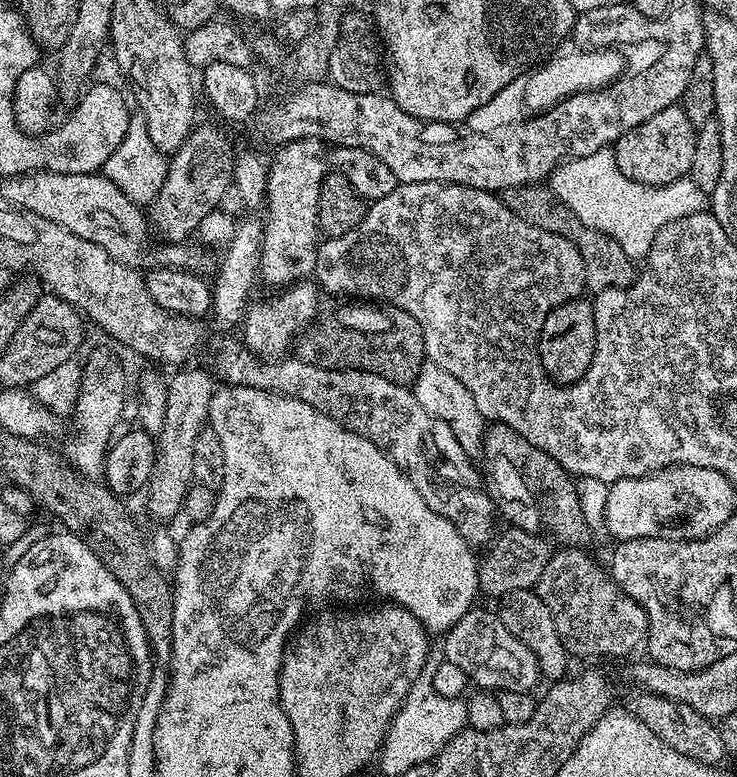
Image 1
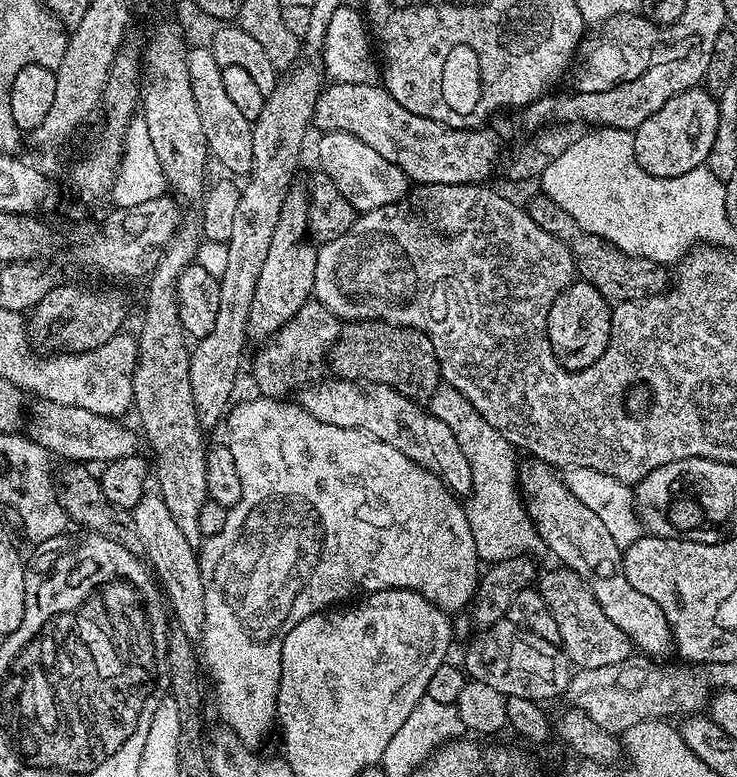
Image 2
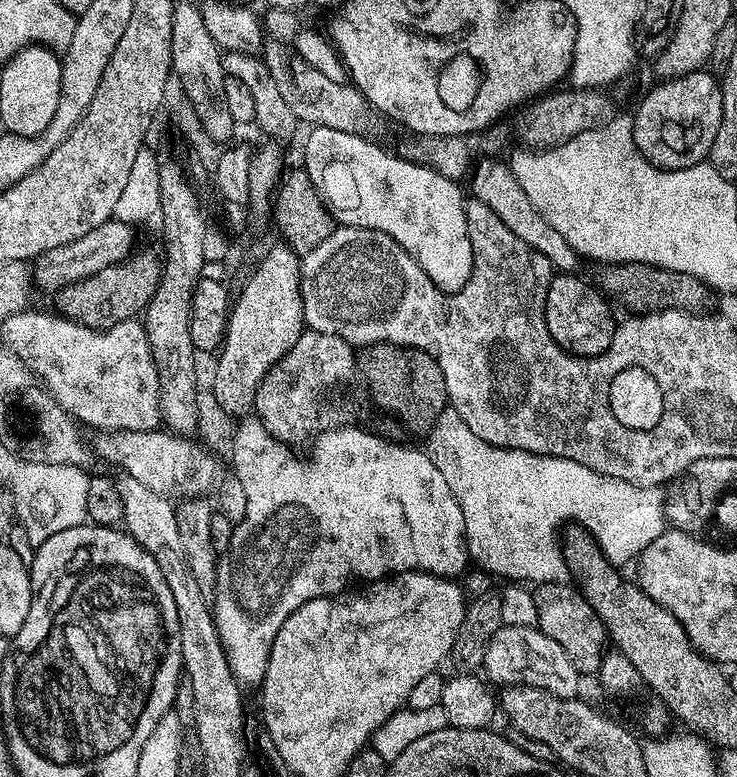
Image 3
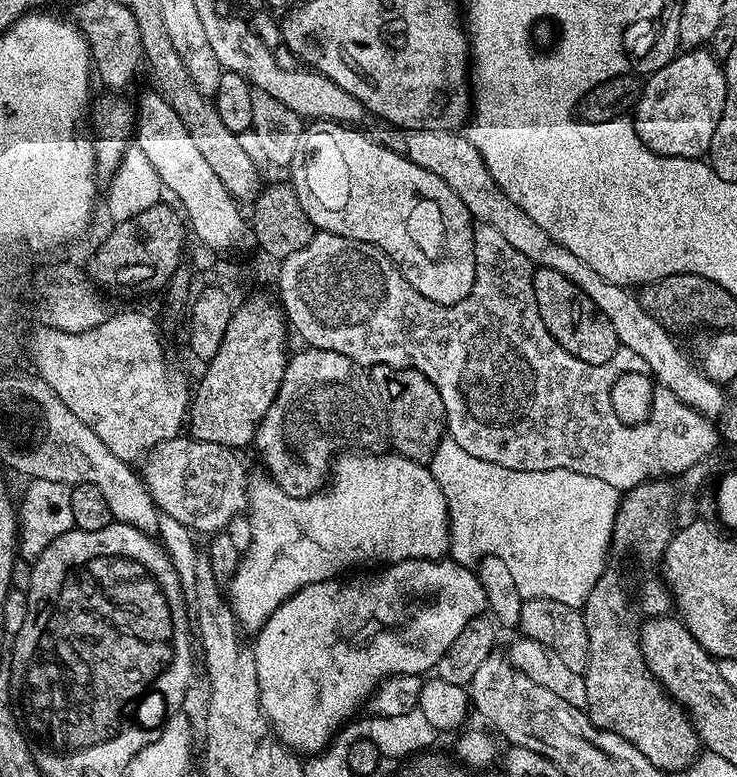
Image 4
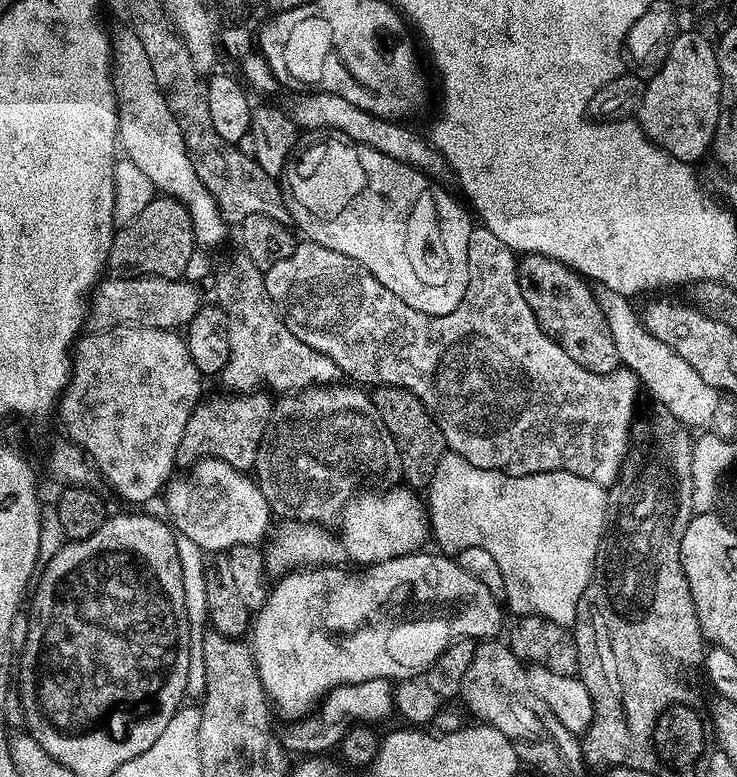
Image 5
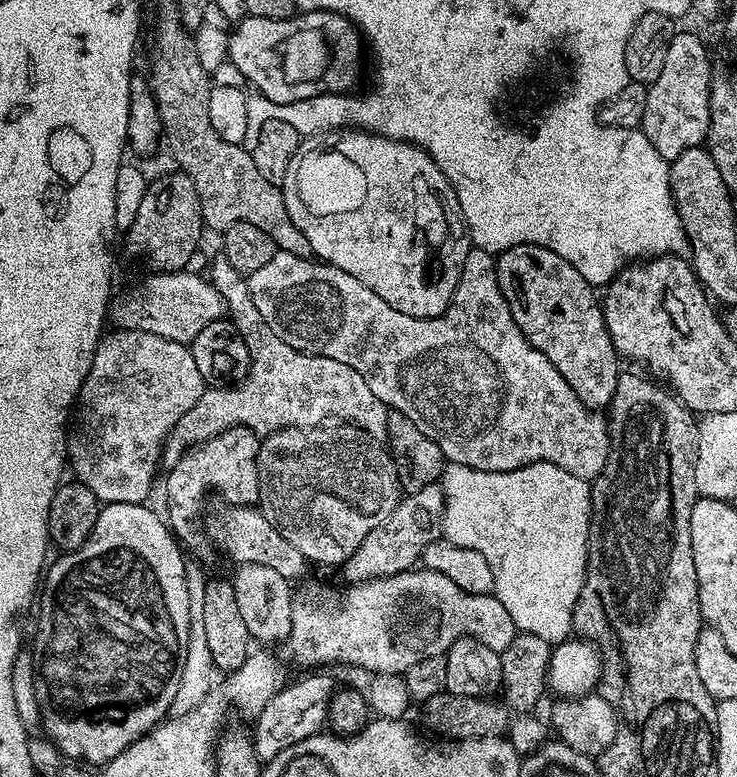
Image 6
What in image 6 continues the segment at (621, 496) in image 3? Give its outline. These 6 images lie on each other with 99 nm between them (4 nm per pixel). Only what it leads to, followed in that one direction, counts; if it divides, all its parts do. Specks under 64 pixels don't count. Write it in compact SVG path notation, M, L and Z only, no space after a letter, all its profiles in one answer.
M451 462L445 463L442 483L444 485L444 534L443 539L449 540L454 546L462 546L466 550L474 550L490 562L490 570L494 574L492 592L506 606L510 618L514 618L517 633L529 632L555 646L571 637L572 611L578 602L578 594L584 585L584 575L588 569L588 535L590 534L590 518L592 517L592 486L589 481L578 478L566 470L553 464L538 462L530 466L522 466L513 472L483 472L470 466L462 466Z

